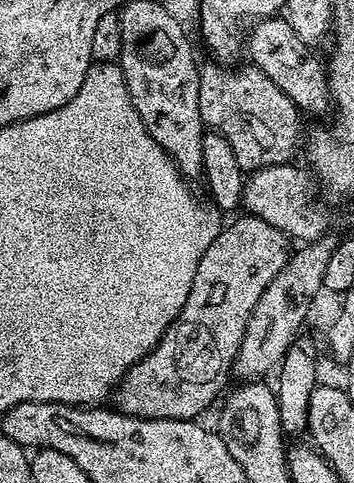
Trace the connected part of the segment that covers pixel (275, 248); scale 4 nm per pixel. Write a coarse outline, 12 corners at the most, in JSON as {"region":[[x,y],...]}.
{"region":[[236,215],[159,345],[114,389],[146,420],[194,420],[293,251]]}

